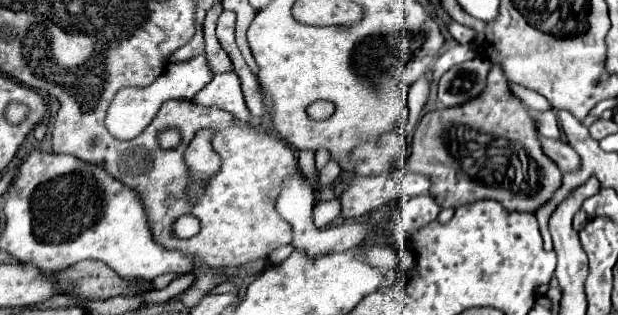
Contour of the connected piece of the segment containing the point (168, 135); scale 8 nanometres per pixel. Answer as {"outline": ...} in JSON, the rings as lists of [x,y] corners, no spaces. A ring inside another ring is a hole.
{"outline":[[[167,129],[163,133],[159,133],[159,145],[163,149],[173,149],[173,147],[177,147],[177,143],[180,143],[180,141],[181,135],[175,129]]]}

